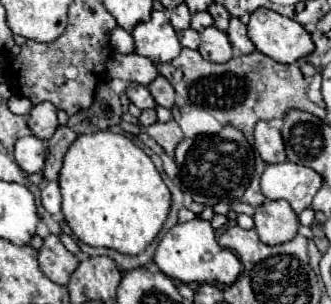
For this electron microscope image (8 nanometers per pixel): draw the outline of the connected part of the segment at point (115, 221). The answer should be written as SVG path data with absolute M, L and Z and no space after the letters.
M111 130L81 134L67 150L59 172L63 216L73 234L89 246L113 248L121 254L143 252L163 228L171 192L151 158L127 136Z

